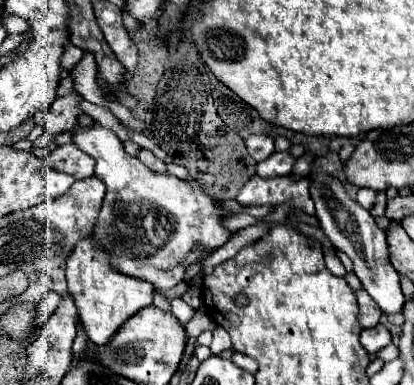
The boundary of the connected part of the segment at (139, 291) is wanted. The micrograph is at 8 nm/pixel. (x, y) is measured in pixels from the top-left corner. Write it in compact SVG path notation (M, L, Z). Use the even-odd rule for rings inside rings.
M89 232L81 242L77 242L75 250L67 258L67 284L69 294L73 294L79 320L87 328L87 336L93 344L107 344L117 328L139 312L145 306L151 306L155 288L151 282L141 278L129 278L111 266L111 254L105 250L95 232Z

